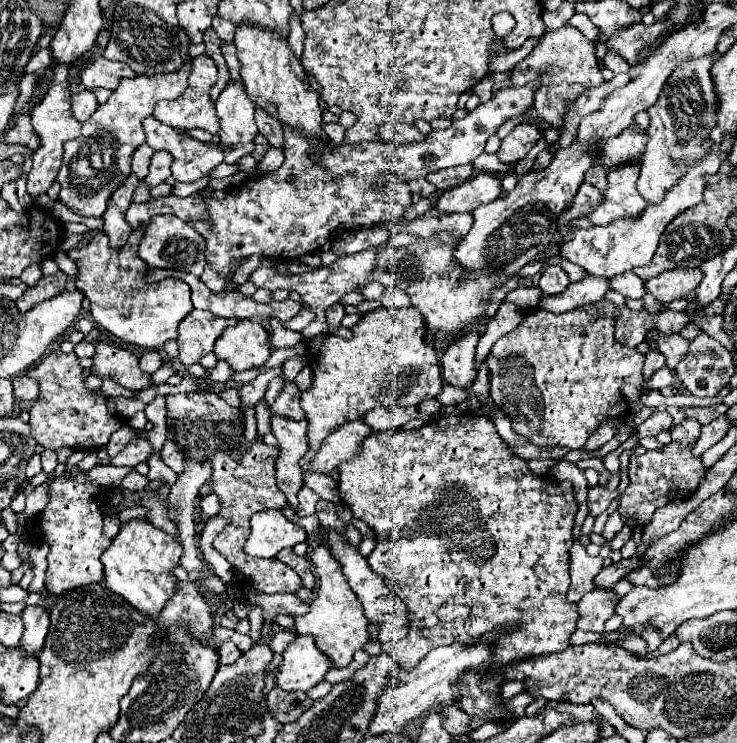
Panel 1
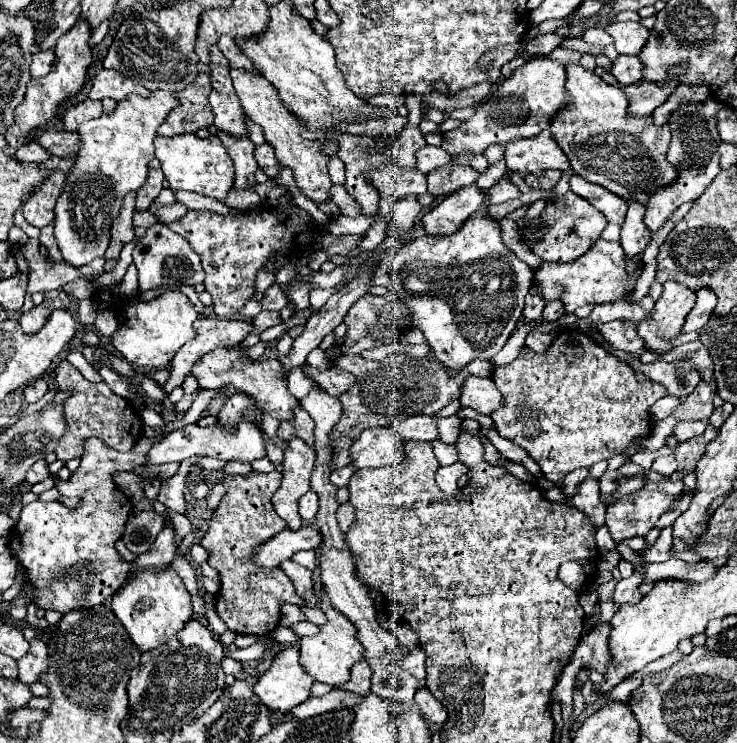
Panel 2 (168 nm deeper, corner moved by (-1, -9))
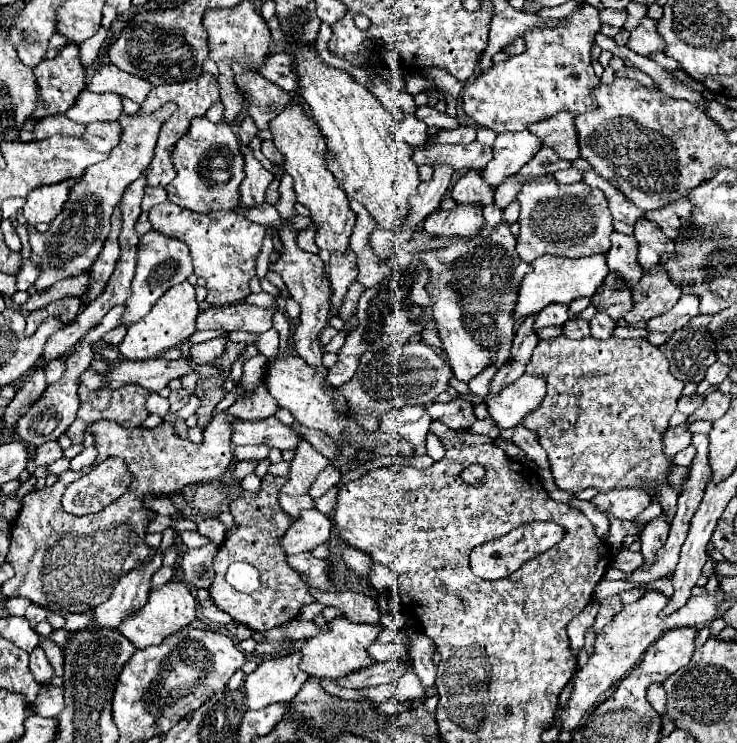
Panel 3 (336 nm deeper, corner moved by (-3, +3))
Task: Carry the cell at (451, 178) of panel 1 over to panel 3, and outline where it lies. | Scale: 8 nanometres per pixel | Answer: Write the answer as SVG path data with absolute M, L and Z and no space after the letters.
M471 142L467 146L443 146L443 148L415 148L413 160L417 166L451 166L455 172L467 172L471 168L485 168L491 160L491 148Z

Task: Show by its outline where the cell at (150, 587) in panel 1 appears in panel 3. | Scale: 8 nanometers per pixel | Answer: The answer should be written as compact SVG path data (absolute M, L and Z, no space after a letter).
M169 580L167 584L153 588L149 592L147 604L139 608L139 612L127 616L119 626L119 632L123 632L123 636L127 636L137 648L147 648L151 644L161 644L165 636L179 632L181 628L189 626L193 620L195 620L195 598L189 586L181 580Z

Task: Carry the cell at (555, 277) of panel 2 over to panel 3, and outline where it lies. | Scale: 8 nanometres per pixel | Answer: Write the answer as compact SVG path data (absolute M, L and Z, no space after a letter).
M603 254L581 256L581 258L565 258L565 256L539 256L531 262L533 270L523 278L519 288L517 306L515 306L515 320L525 318L529 314L541 312L547 304L571 304L579 296L593 296L607 278L607 262Z

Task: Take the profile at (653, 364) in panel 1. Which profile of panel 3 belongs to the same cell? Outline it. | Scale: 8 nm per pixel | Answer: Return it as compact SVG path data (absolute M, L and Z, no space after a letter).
M653 268L639 280L639 294L633 292L635 308L625 316L629 324L639 320L651 320L661 312L667 312L681 298L679 284L673 284L665 268Z

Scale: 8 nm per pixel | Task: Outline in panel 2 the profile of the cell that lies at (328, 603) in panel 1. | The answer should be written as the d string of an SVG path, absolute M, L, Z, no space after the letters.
M323 592L323 600L319 604L319 608L325 612L327 616L327 624L321 626L321 632L313 638L301 638L299 646L301 646L301 658L299 664L305 668L305 672L309 672L309 676L313 676L317 682L323 684L331 684L331 686L341 686L349 680L349 672L351 666L355 662L359 662L363 658L363 646L357 640L357 630L355 626L341 616L341 612L337 612L331 604L329 604L329 596Z

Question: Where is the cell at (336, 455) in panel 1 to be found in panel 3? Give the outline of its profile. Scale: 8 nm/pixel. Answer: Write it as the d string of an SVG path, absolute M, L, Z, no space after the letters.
M403 406L387 412L379 420L379 432L385 434L399 434L403 440L413 444L415 454L423 456L425 450L425 436L429 432L431 418L425 412L425 406Z

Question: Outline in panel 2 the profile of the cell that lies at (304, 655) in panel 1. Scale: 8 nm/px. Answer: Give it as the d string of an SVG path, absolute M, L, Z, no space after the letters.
M287 646L275 656L271 668L259 676L253 692L269 712L287 712L311 696L311 684L313 678L299 664L299 648Z

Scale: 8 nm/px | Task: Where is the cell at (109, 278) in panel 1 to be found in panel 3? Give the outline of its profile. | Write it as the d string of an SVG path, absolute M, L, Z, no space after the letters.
M181 282L175 288L169 288L151 308L151 312L141 318L139 322L133 322L127 326L127 336L119 344L119 352L127 360L151 360L159 358L161 352L175 348L183 344L197 328L195 318L199 314L199 304L195 300L195 288L189 282Z

